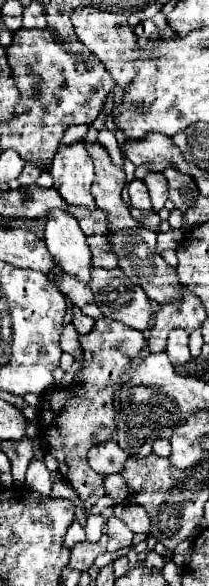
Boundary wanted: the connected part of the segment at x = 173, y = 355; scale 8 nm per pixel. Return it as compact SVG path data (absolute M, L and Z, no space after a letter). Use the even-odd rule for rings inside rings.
M172 330L168 336L166 354L174 366L186 364L190 360L190 348L188 348L188 334L184 330Z

